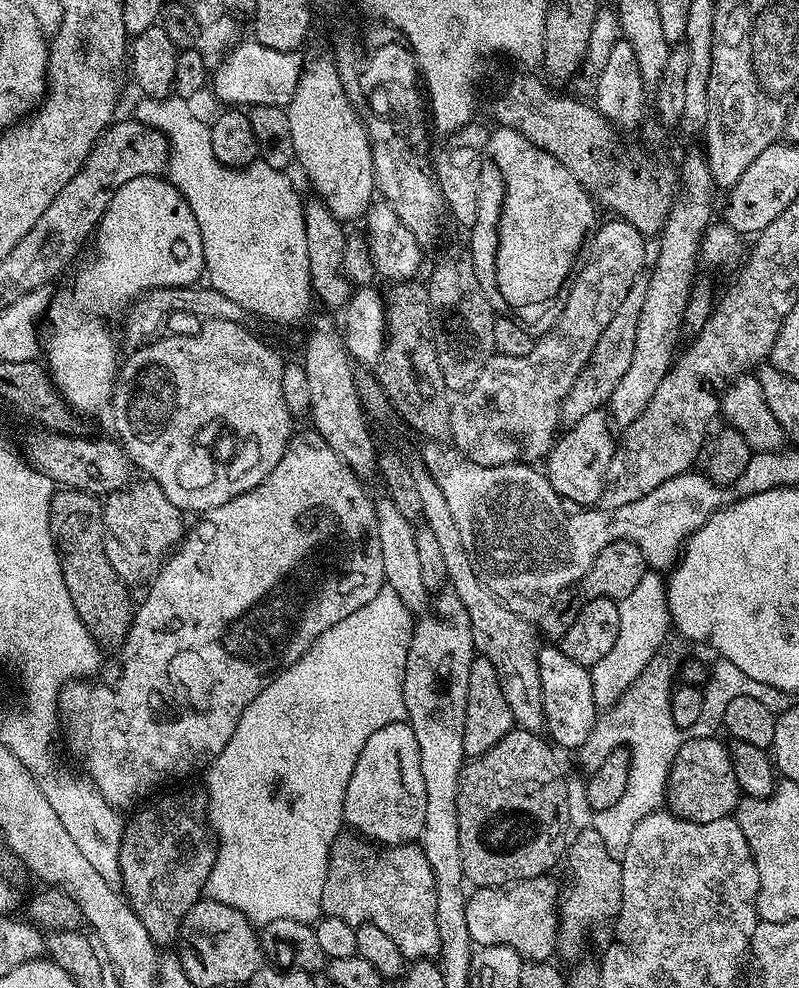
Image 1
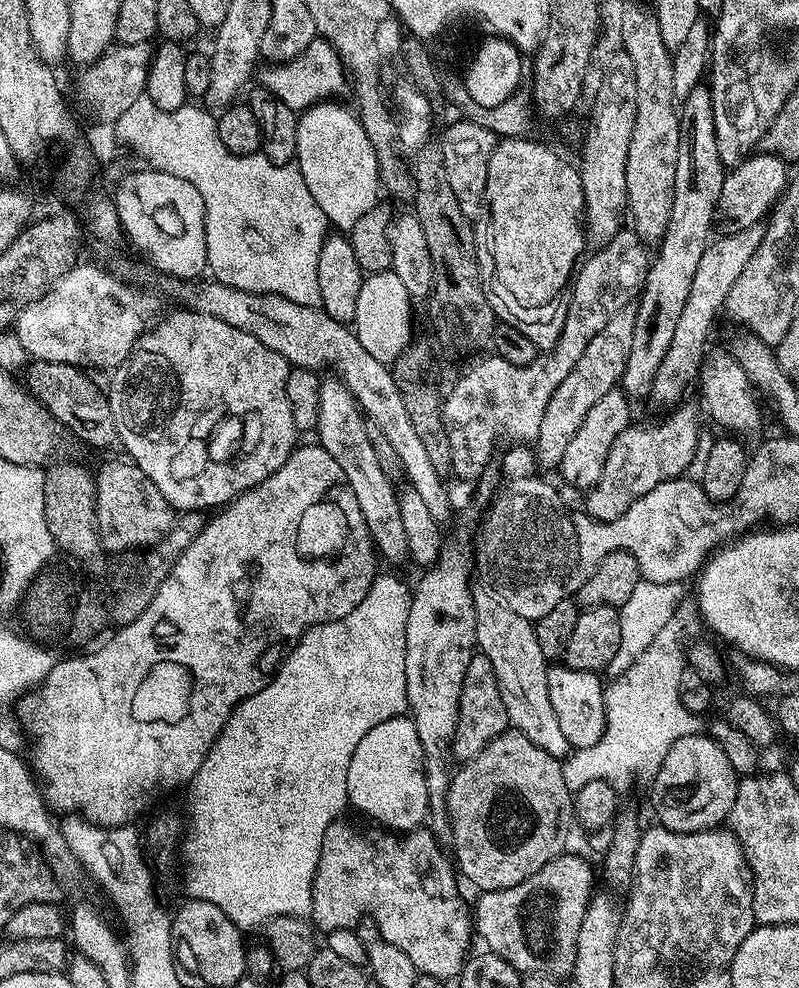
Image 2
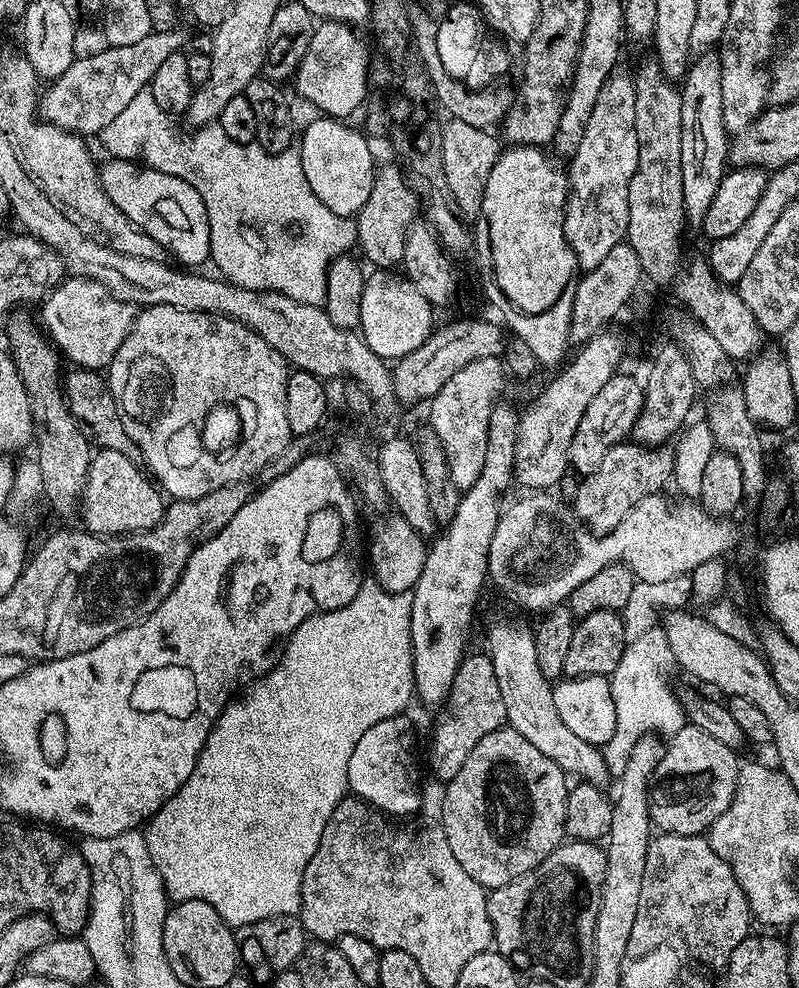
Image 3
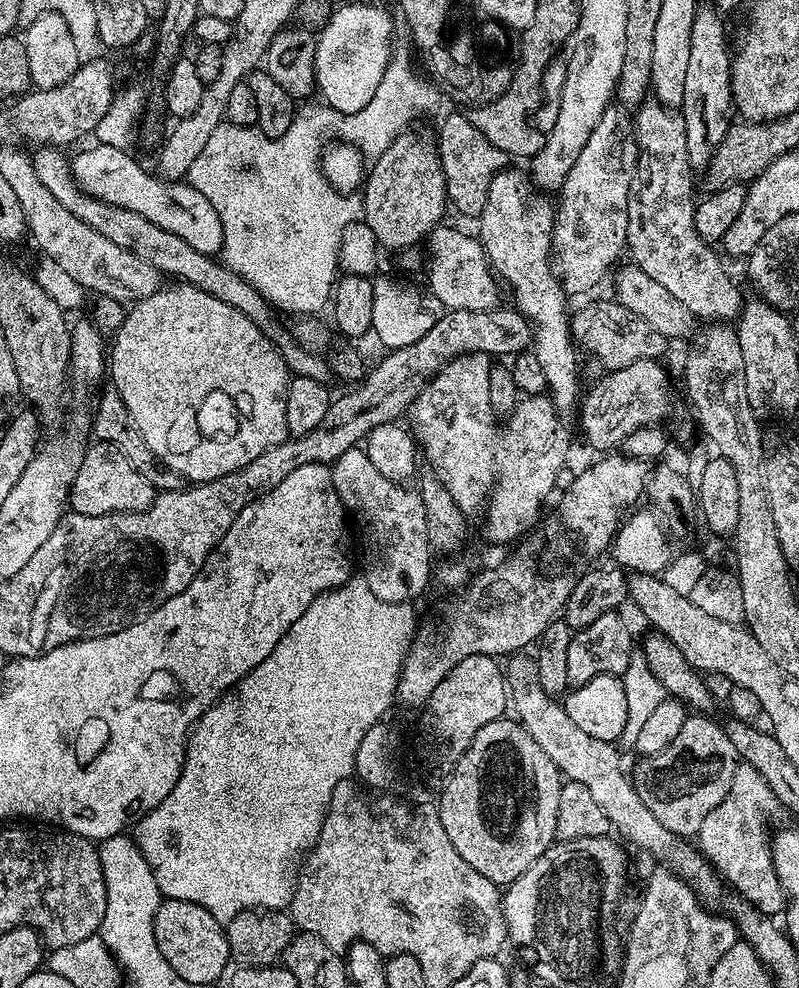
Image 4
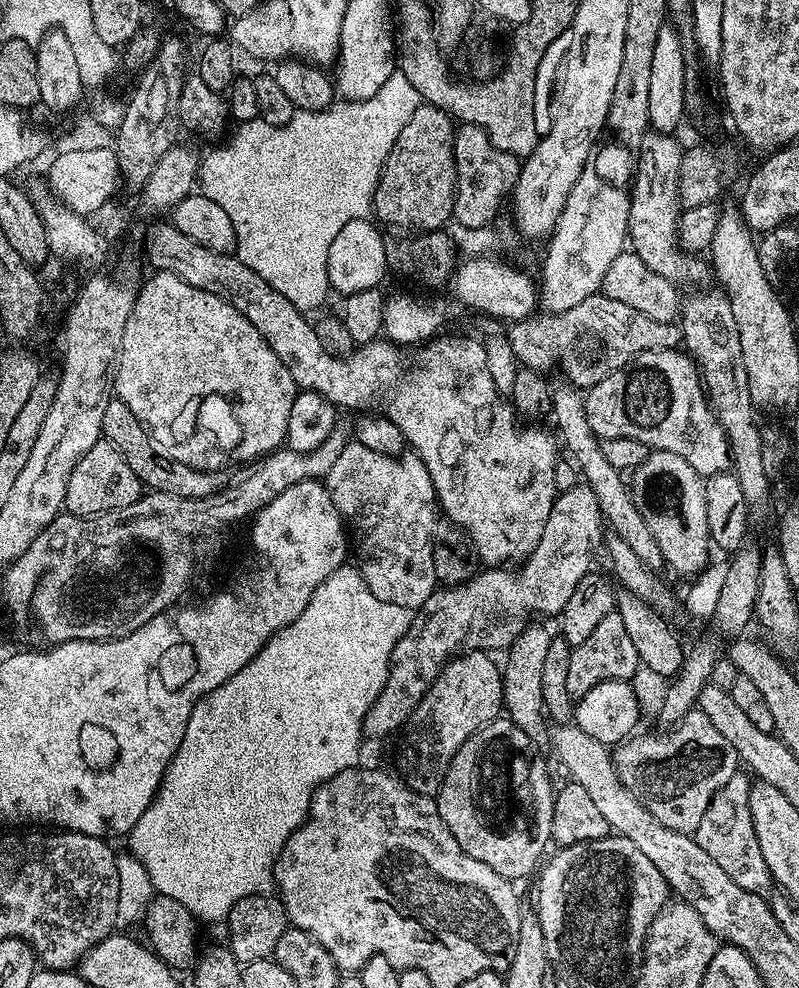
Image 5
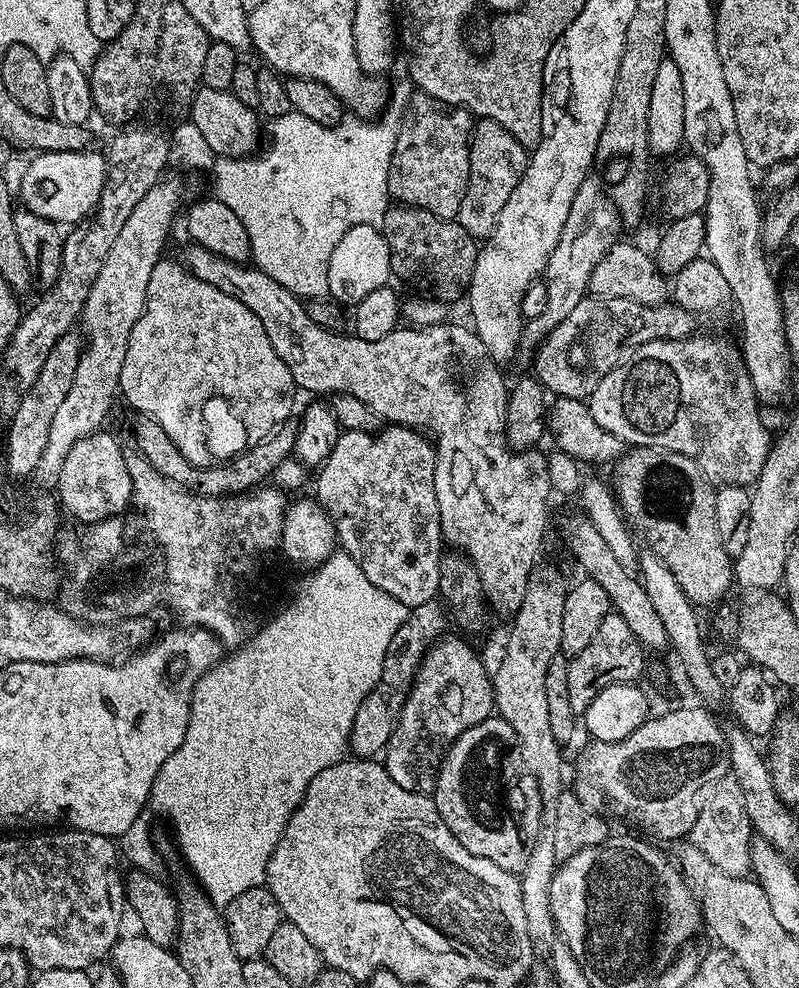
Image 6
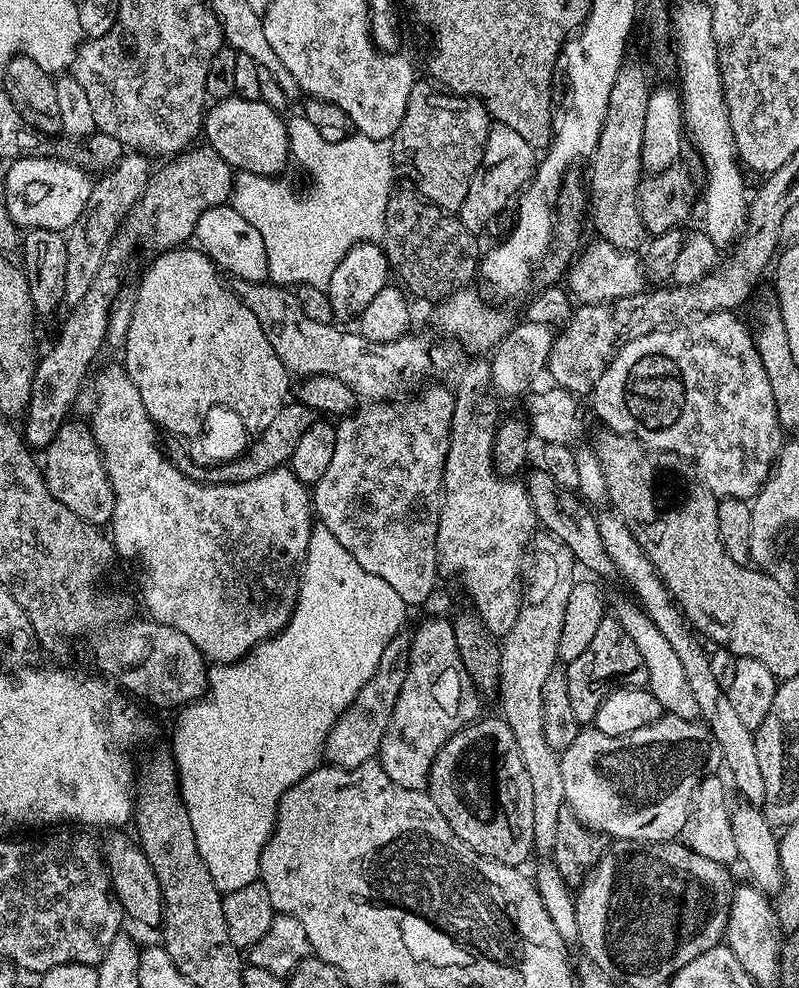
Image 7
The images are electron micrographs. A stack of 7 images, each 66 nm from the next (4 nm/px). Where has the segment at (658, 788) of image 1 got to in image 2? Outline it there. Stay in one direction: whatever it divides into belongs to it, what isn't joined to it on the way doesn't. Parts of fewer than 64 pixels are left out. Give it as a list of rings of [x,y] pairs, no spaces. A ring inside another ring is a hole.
[[[686,594],[679,602],[677,610],[668,622],[658,631],[646,650],[635,659],[624,672],[617,673],[612,682],[604,689],[604,709],[607,714],[607,726],[598,743],[592,746],[575,749],[562,763],[562,778],[566,788],[575,794],[589,782],[606,781],[617,793],[625,794],[634,784],[636,778],[655,779],[657,770],[661,768],[666,754],[680,738],[697,735],[700,731],[699,715],[694,715],[681,702],[682,678],[688,666],[686,642],[690,628],[701,627],[701,607],[695,595]]]

